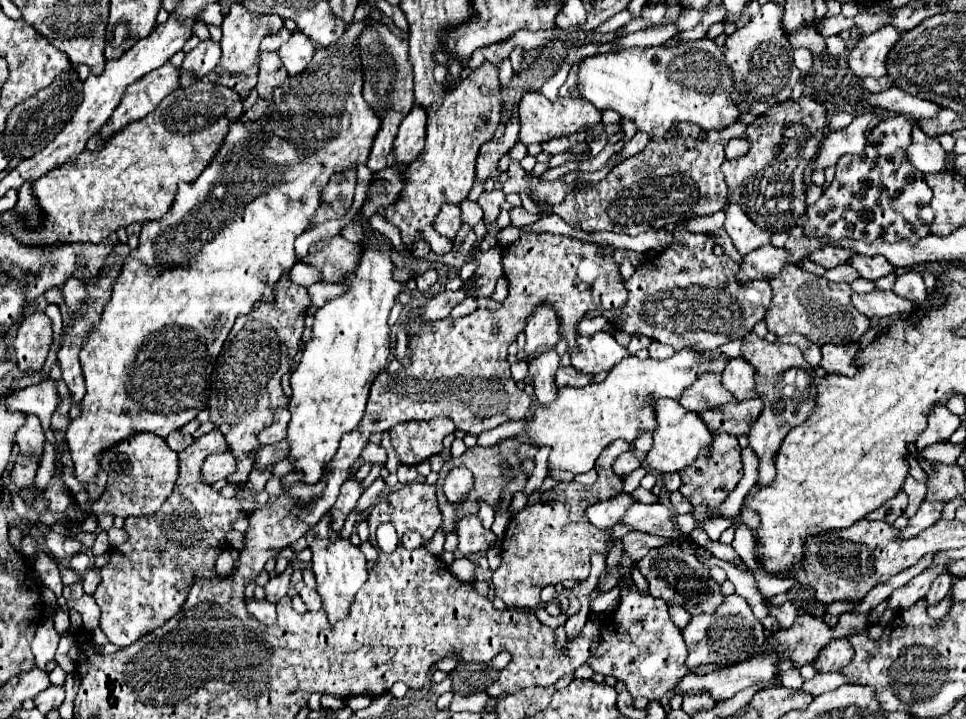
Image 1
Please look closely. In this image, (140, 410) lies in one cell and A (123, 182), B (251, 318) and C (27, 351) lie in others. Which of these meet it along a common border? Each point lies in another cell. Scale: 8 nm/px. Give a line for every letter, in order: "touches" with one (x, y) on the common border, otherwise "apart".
A: touches (195, 178)
B: touches (232, 327)
C: apart

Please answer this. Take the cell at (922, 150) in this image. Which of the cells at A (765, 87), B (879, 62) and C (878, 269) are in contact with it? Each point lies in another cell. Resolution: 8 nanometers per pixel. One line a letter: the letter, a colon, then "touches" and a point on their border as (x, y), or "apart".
A: apart
B: apart
C: apart

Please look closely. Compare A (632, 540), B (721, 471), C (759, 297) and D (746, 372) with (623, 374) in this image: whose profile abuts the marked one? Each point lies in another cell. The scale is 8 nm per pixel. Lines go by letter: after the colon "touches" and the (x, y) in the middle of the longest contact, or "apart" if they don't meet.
A: apart
B: apart
C: touches (692, 348)
D: touches (725, 366)

